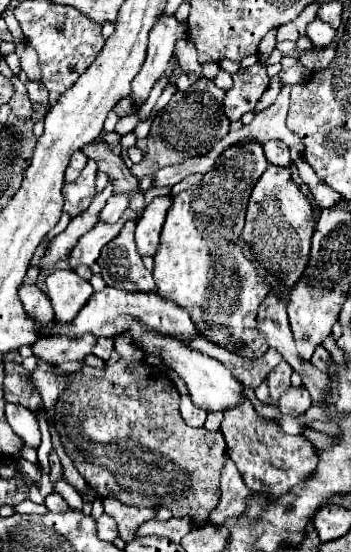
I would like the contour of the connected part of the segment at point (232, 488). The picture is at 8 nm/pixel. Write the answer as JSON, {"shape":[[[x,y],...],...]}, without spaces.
{"shape":[[[227,458],[223,474],[221,474],[221,500],[215,506],[215,510],[209,514],[207,522],[215,528],[225,526],[227,518],[239,516],[243,512],[249,492],[251,490],[243,486],[243,478],[239,478],[239,470],[235,470],[235,464]]]}

